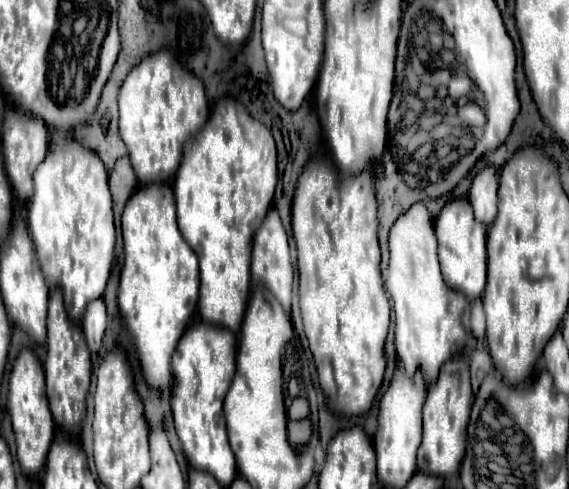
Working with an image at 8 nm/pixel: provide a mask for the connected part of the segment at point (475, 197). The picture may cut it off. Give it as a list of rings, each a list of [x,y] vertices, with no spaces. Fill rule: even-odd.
[[[486,166],[480,170],[468,192],[468,200],[474,208],[476,220],[482,224],[490,224],[498,214],[498,170],[494,166]]]

